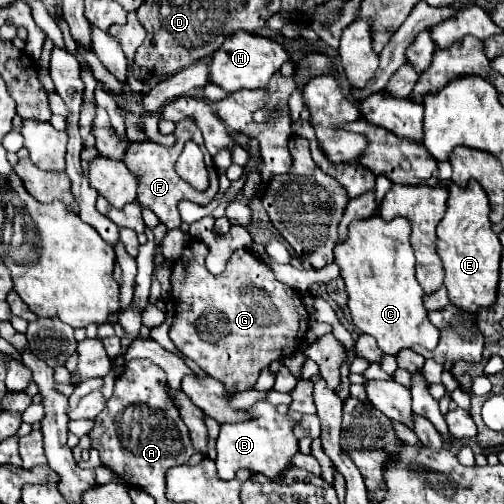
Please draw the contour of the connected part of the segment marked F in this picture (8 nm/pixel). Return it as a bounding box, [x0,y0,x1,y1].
[125,118,219,228]

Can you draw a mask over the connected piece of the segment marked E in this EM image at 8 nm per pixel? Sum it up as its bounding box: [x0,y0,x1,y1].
[437,180,501,312]

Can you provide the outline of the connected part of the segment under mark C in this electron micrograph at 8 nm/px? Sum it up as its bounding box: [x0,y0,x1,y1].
[333,216,439,356]

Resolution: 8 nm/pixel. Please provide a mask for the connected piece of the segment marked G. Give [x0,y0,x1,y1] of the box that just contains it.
[169,240,309,394]

